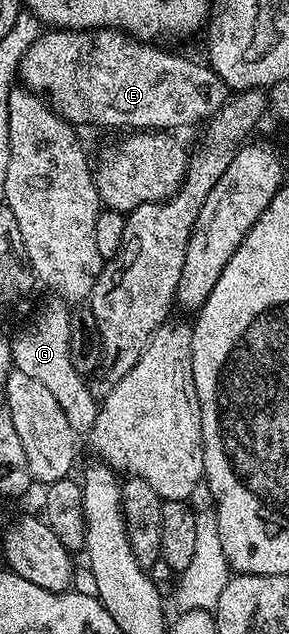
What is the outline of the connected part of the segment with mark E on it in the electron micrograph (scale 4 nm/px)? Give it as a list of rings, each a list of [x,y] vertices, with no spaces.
[[[56,29],[44,32],[25,51],[19,60],[17,70],[18,80],[33,93],[42,95],[49,102],[55,112],[60,113],[66,121],[70,121],[76,127],[82,125],[128,125],[126,128],[131,131],[179,131],[182,125],[191,125],[194,121],[202,122],[204,118],[215,112],[229,96],[229,87],[222,81],[210,64],[202,63],[198,65],[195,61],[190,61],[187,57],[182,57],[179,53],[166,53],[163,49],[158,49],[155,45],[143,45],[142,40],[128,35],[122,29]]]

